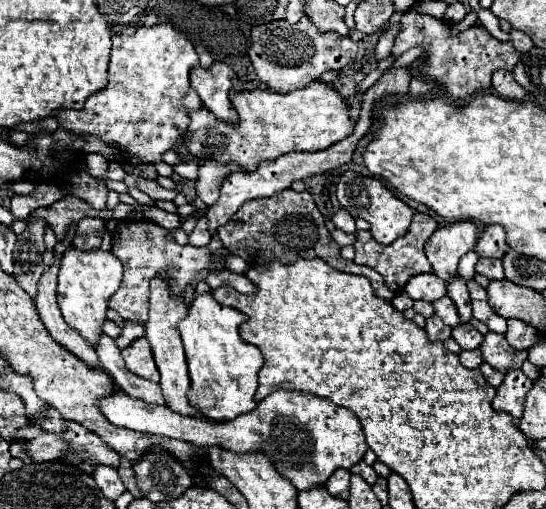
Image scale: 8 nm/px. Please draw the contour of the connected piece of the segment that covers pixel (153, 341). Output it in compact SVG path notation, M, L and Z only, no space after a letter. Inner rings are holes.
M157 276L151 282L151 296L149 296L149 320L145 322L145 338L149 340L149 346L153 350L153 358L155 364L161 372L161 388L163 388L163 396L165 402L171 410L185 414L185 416L193 416L193 418L205 418L201 416L199 410L195 410L189 400L187 400L187 392L191 388L191 380L187 374L187 360L185 360L185 350L183 350L183 342L177 330L177 322L187 314L187 308L183 304L183 296L173 296L167 290L167 282L165 278Z

